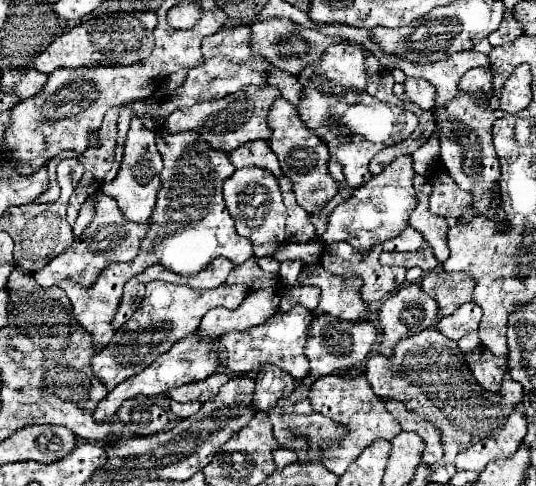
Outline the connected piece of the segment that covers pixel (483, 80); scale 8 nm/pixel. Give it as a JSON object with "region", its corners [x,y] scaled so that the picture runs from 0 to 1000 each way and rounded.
{"region":[[[914,132],[873,144],[873,156],[858,165],[858,185],[888,189],[896,181],[907,185],[907,198],[914,198],[914,181],[918,181],[918,136]]]}

